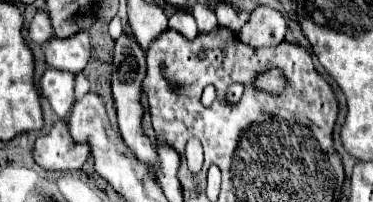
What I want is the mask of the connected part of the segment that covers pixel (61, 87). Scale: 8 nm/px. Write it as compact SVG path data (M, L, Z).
M46 69L40 79L40 93L50 103L52 111L66 119L74 103L74 75L58 69Z

